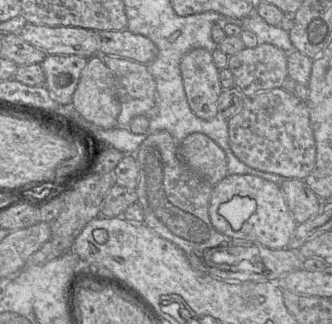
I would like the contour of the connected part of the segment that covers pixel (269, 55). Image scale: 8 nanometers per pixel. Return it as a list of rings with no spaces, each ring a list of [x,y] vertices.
[[[260,42],[254,48],[243,48],[229,56],[227,68],[232,72],[234,85],[244,96],[281,88],[288,76],[288,52]]]

